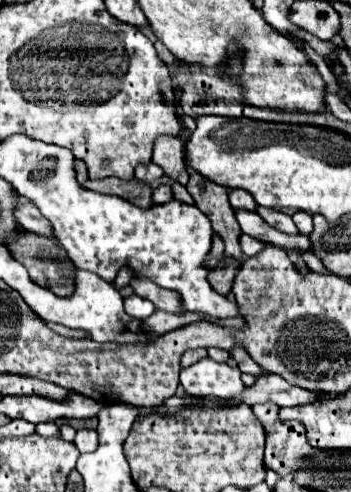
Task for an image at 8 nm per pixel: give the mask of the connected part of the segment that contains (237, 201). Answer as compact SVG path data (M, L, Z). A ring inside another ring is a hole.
M241 189L229 191L229 201L231 201L231 207L233 209L249 209L249 211L255 211L255 207L257 207L257 203L253 201L253 197L249 193L243 193Z

